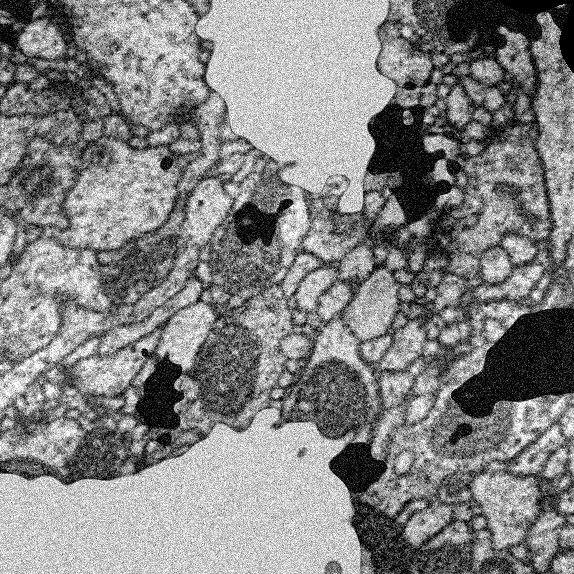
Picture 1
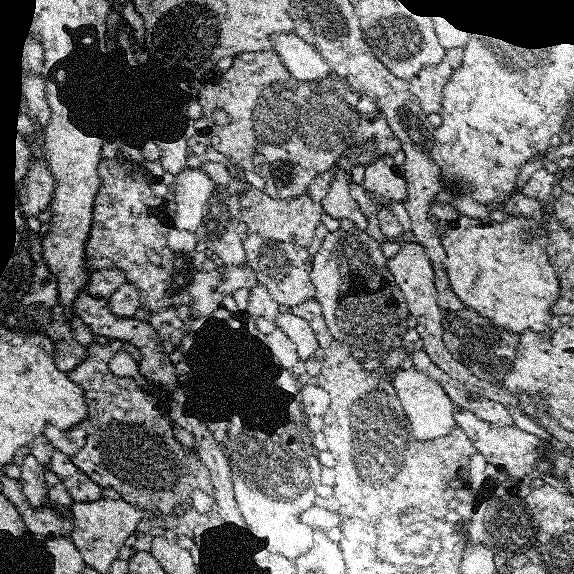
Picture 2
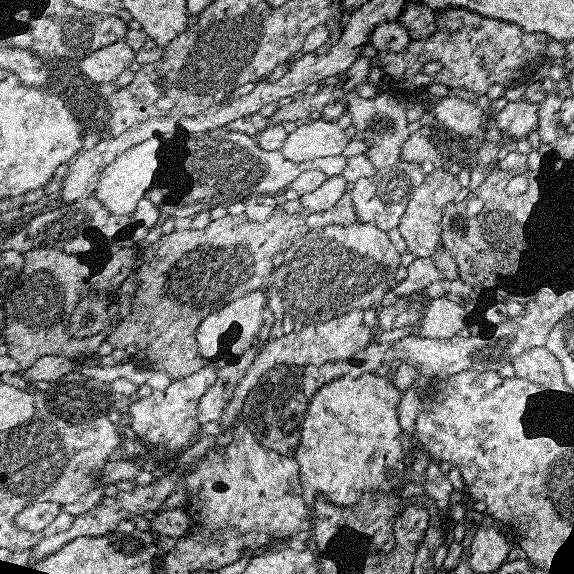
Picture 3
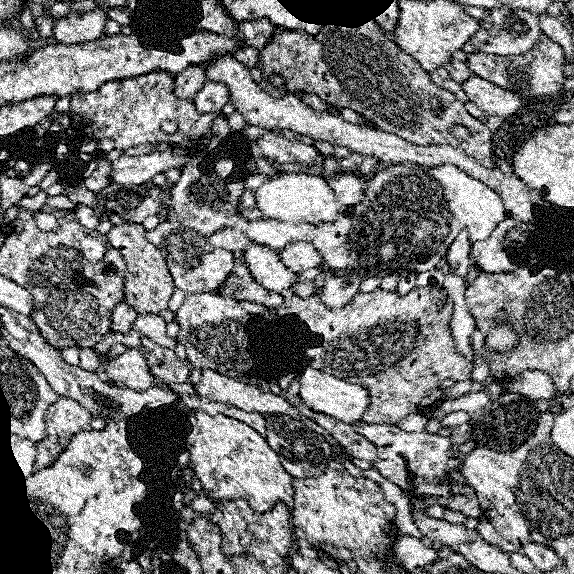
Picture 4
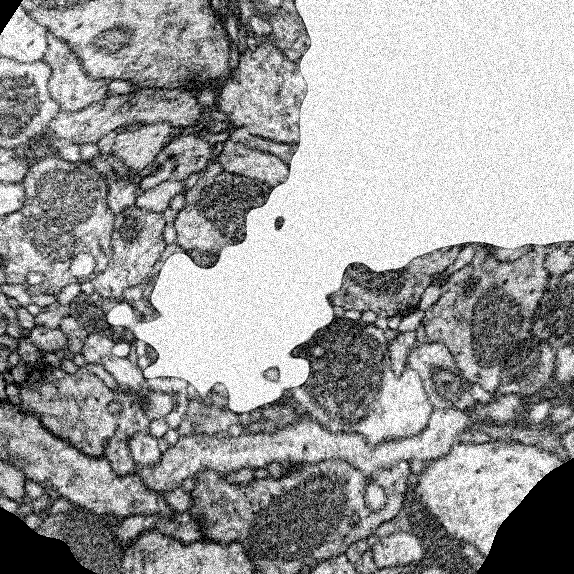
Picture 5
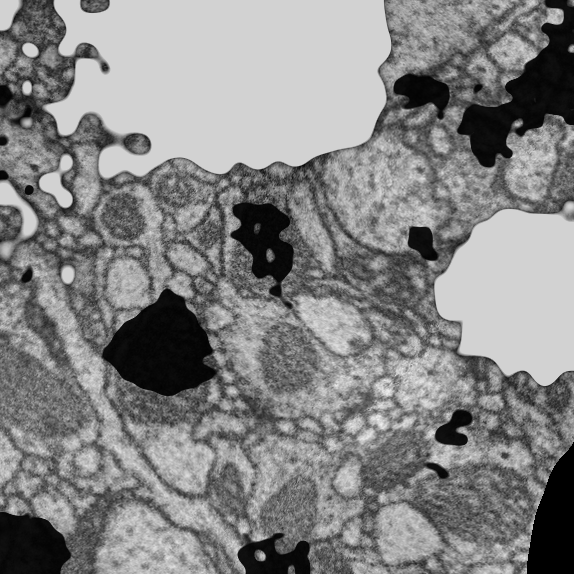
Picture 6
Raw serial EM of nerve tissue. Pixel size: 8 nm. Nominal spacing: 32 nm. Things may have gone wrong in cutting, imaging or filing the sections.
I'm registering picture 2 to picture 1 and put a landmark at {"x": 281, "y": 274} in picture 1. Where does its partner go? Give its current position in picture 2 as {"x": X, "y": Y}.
{"x": 333, "y": 327}

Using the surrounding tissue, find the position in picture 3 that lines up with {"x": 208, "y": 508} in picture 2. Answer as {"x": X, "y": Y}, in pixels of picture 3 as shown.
{"x": 158, "y": 109}

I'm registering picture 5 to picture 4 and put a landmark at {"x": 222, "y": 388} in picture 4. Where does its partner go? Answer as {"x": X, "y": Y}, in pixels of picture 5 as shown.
{"x": 245, "y": 161}

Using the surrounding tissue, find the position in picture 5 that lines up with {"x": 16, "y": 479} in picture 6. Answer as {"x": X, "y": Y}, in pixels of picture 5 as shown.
{"x": 359, "y": 569}

